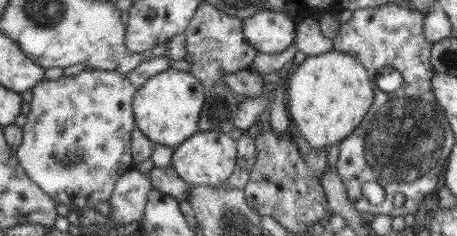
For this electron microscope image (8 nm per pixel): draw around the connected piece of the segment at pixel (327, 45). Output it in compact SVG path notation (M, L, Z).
M303 18L295 34L297 50L309 56L316 56L333 49L333 40L322 35L316 18Z

